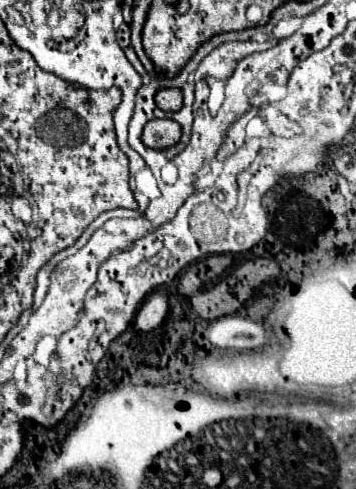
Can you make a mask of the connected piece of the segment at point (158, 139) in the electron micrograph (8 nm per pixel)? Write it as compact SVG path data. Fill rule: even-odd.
M153 119L143 129L143 143L153 149L165 149L179 141L181 127L171 119Z

